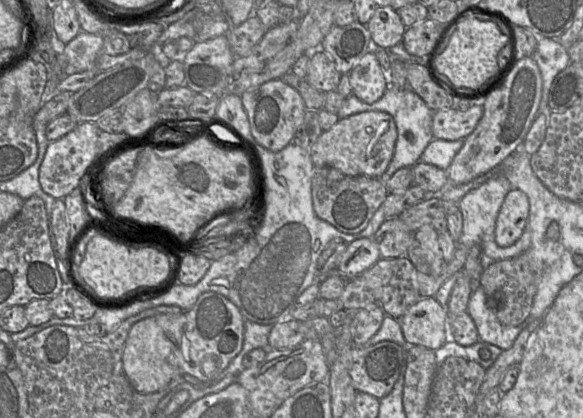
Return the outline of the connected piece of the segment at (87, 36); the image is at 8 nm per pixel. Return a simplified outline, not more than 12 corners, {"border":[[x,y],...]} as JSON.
{"border":[[80,31],[65,44],[64,76],[96,70],[103,37]]}

